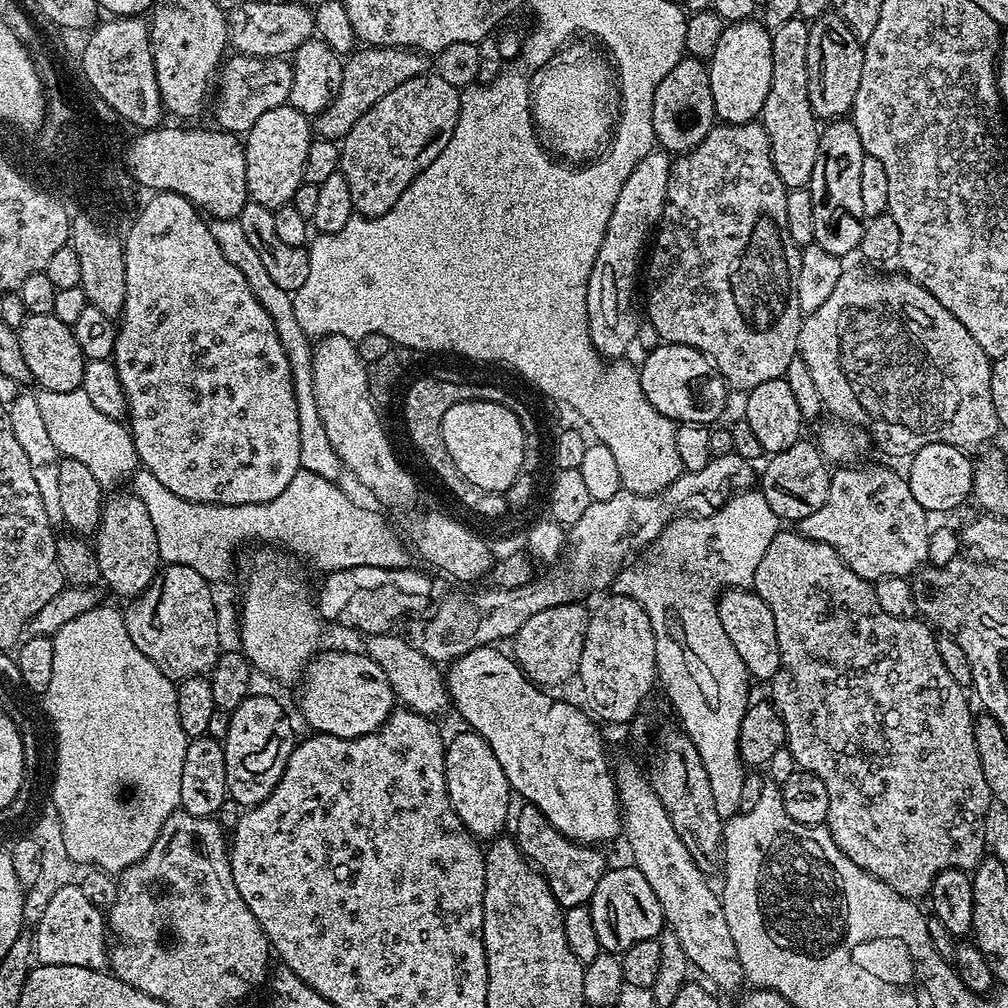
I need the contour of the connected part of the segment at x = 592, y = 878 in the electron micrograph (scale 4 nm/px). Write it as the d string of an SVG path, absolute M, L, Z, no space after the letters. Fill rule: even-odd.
M524 802L519 806L520 813L517 816L515 813L514 816L514 824L516 820L514 839L520 852L546 877L550 894L554 894L561 909L573 908L579 904L587 905L606 871L601 849L590 843L567 840L533 804Z

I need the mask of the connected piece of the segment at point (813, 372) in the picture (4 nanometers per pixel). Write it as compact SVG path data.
M841 271L830 298L826 298L826 302L822 302L822 306L818 306L818 310L807 313L803 317L800 326L798 356L809 367L810 378L814 378L814 386L818 386L818 394L822 394L825 409L829 413L832 411L831 415L835 419L855 424L857 428L864 429L868 433L871 443L875 447L877 444L888 456L908 458L912 453L922 450L922 446L931 444L949 444L965 450L973 450L972 448L980 450L991 445L988 443L995 438L996 432L1001 431L998 414L994 414L994 398L990 398L992 360L986 354L986 350L982 350L982 346L978 346L978 342L974 342L974 338L970 338L970 330L966 330L966 326L962 326L962 322L958 322L958 318L954 318L954 314L950 314L950 310L946 310L946 306L942 306L942 302L938 302L938 298L934 298L934 294L930 294L930 290L926 290L918 281L910 280L903 274L875 276L872 272Z

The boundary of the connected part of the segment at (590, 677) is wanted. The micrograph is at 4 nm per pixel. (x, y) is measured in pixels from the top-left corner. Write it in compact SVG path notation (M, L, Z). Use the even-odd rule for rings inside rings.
M624 595L607 596L589 615L577 677L589 713L599 721L625 725L641 711L640 704L655 687L657 642L640 603Z

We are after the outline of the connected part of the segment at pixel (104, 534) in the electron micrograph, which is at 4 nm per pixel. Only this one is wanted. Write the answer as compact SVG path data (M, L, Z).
M125 490L121 496L110 495L103 501L100 525L94 533L94 551L100 567L101 581L120 596L135 598L150 586L162 567L158 539L149 511L140 499Z

